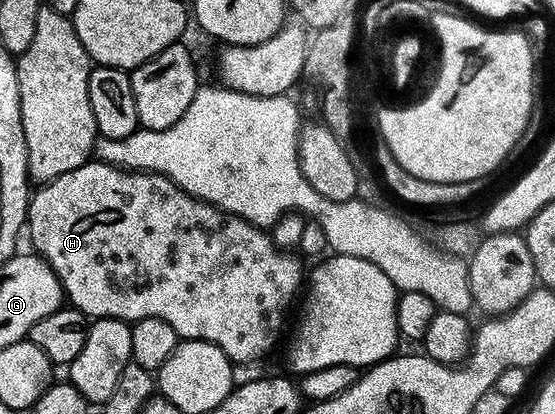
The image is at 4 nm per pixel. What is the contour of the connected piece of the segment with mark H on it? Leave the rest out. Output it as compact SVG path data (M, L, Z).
M89 160L87 162L83 162L81 166L74 168L74 172L66 172L65 174L58 176L54 180L43 183L43 185L41 185L37 190L40 191L38 191L37 194L35 191L35 193L31 195L28 204L26 234L27 237L28 234L30 237L32 237L31 249L48 262L53 275L55 275L55 277L59 279L61 288L63 290L63 297L70 303L71 309L82 311L85 316L92 320L95 320L97 318L122 318L129 324L137 322L138 320L142 320L143 318L157 318L158 320L166 320L166 324L170 324L170 328L174 328L177 339L187 340L189 338L193 338L194 340L202 340L203 342L214 344L219 348L219 350L221 350L221 352L224 353L224 355L226 355L226 357L228 357L229 362L233 364L255 363L257 361L255 358L262 357L263 354L266 353L267 350L275 344L276 337L278 337L280 334L279 326L284 322L284 313L287 312L288 305L291 304L292 297L294 297L296 294L296 289L298 289L299 286L301 289L302 274L300 278L301 259L297 257L295 253L278 249L275 243L272 242L271 233L265 232L263 229L261 229L261 227L250 224L249 222L242 220L238 216L234 216L233 214L225 214L224 211L217 208L217 206L211 206L208 202L203 202L202 200L198 200L194 196L190 196L182 188L175 186L174 183L171 182L170 179L166 176L162 176L161 174L145 174L143 170L125 170L122 166L112 166L109 162L101 162L99 160Z

